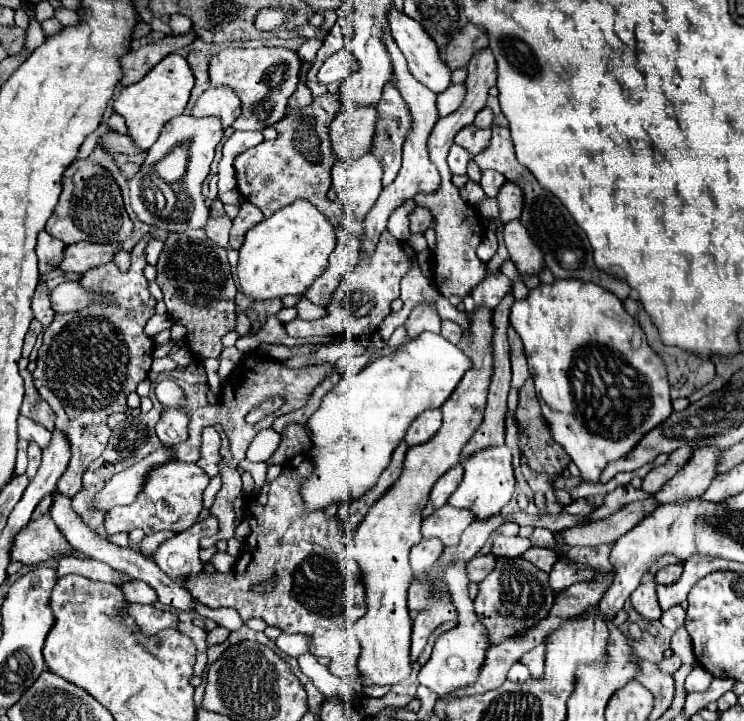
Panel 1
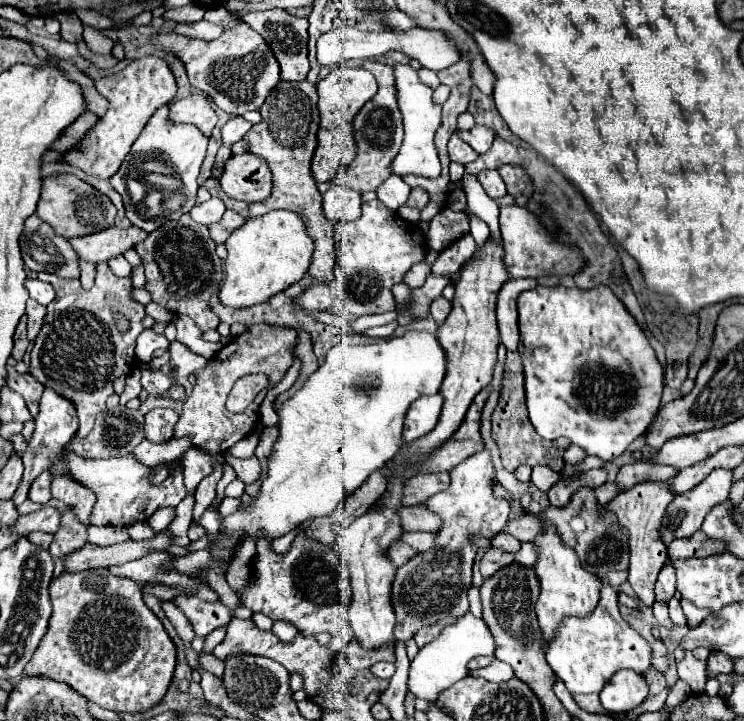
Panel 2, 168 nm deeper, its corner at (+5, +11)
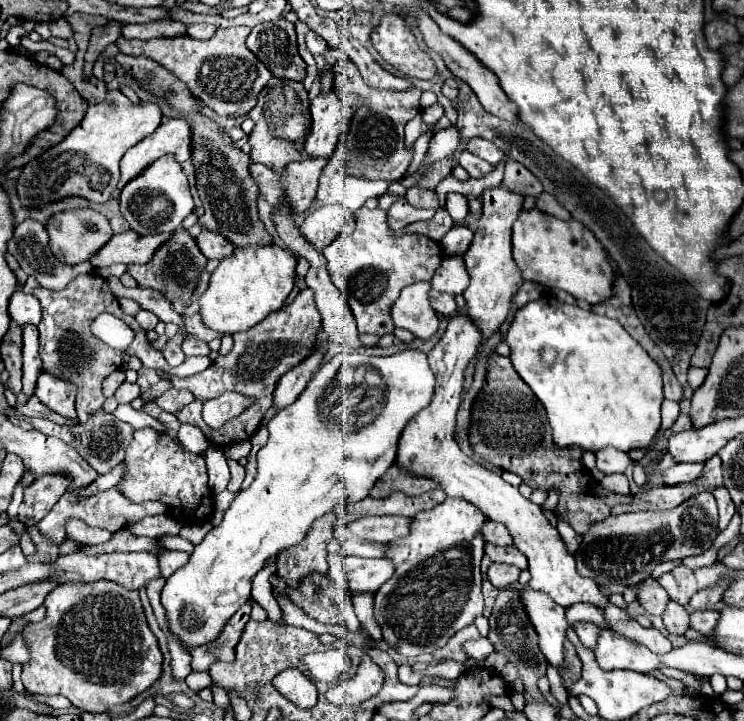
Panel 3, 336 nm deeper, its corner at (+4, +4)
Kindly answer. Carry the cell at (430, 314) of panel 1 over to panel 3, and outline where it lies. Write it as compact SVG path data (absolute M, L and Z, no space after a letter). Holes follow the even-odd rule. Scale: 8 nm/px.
M445 257L441 269L431 279L431 287L443 293L461 295L469 285L469 273L465 271L463 257Z

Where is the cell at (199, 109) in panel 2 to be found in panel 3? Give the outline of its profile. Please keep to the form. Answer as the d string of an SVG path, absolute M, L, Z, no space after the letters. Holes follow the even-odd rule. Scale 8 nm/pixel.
M167 119L157 127L157 131L151 137L145 137L141 143L131 147L123 159L121 159L121 183L117 185L117 191L113 191L111 199L117 199L121 193L121 187L129 183L129 179L135 179L149 167L149 163L157 161L163 155L173 155L177 163L183 163L191 155L191 131L189 125L183 119Z

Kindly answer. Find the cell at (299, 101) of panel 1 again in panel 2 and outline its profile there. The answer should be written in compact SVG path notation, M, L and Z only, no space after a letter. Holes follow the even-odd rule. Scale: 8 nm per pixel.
M282 8L262 10L262 12L244 12L242 20L250 24L274 50L276 60L280 62L280 76L284 82L302 82L310 70L308 66L308 20L296 18Z

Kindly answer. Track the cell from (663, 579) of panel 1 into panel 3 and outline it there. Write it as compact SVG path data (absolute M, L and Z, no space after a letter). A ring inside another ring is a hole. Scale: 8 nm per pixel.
M669 601L665 613L663 613L663 623L669 633L673 635L683 635L689 629L689 613L685 607L681 607L675 601Z

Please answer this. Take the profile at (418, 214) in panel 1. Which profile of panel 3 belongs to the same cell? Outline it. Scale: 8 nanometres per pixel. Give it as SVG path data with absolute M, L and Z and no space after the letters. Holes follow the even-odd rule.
M411 187L405 199L419 209L439 209L439 199L435 191L425 191L425 187Z

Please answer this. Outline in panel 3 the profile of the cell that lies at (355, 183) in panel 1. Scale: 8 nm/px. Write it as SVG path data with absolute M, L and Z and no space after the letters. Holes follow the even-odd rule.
M327 205L313 213L307 213L299 231L317 251L323 251L343 229L351 225L353 231L353 223L353 213L349 209L341 205Z

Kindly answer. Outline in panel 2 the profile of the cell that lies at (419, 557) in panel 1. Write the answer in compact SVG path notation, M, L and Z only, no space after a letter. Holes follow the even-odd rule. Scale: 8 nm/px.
M396 542L396 544L392 544L390 548L388 548L388 556L390 556L390 560L396 564L396 566L404 566L412 556L416 556L418 552L410 546L410 544L406 544L406 542Z

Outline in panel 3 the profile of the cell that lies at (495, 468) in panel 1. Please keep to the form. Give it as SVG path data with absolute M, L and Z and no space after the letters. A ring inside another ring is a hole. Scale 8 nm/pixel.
M447 497L443 503L429 511L421 511L411 521L411 533L405 539L395 539L389 543L385 557L393 561L395 573L393 577L375 593L375 615L377 623L383 631L383 639L389 647L405 657L417 657L423 653L433 653L441 649L457 631L471 625L479 615L483 615L483 595L481 581L483 575L479 571L479 563L483 557L483 537L481 525L487 517L469 501Z

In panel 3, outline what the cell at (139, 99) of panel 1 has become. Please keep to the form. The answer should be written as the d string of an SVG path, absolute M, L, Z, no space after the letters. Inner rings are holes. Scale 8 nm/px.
M109 91L107 97L91 105L85 117L61 143L43 151L23 167L15 181L17 195L25 209L39 209L65 197L83 197L91 203L105 203L119 183L119 161L127 149L149 137L161 123L161 109L155 103L131 105L121 91Z

